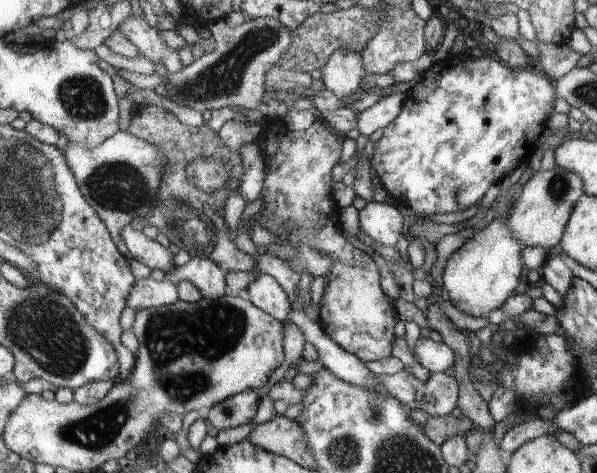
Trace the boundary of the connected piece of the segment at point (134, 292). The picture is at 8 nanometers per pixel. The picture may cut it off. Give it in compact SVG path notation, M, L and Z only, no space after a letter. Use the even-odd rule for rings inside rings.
M151 276L138 279L128 294L128 306L136 311L174 304L178 300L176 285L168 281L155 280Z

